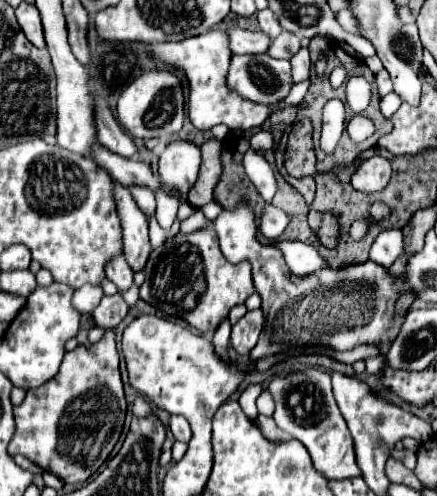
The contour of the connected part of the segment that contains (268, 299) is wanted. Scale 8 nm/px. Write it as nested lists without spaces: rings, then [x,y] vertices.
[[[244,204],[232,212],[222,210],[214,220],[214,230],[228,262],[250,262],[256,292],[262,296],[266,326],[258,346],[250,352],[252,360],[280,352],[282,344],[326,344],[336,350],[350,350],[358,344],[380,344],[382,352],[386,352],[396,338],[404,318],[394,320],[394,302],[402,286],[394,282],[382,266],[374,266],[374,262],[368,260],[342,270],[322,268],[308,276],[290,274],[282,254],[274,250],[274,246],[264,246],[256,240],[258,226],[254,212]]]

